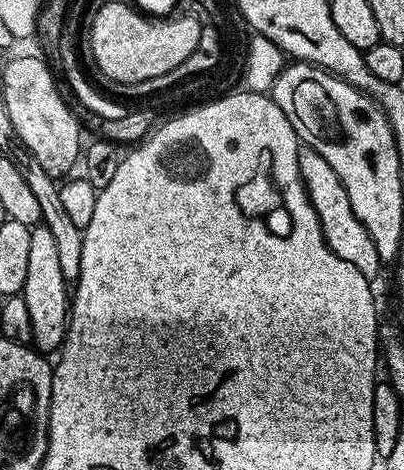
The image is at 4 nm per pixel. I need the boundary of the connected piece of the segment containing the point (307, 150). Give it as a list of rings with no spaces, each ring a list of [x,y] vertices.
[[[300,144],[298,171],[302,175],[303,185],[306,187],[311,206],[317,211],[318,221],[321,223],[322,233],[325,235],[328,247],[338,258],[357,267],[361,271],[361,275],[365,275],[367,280],[376,280],[375,277],[383,268],[383,262],[377,255],[377,247],[374,246],[373,239],[369,237],[364,225],[353,214],[348,193],[337,178],[337,173],[333,171],[333,167],[329,166],[329,163],[325,162],[325,159],[321,158],[317,151],[308,145]]]

